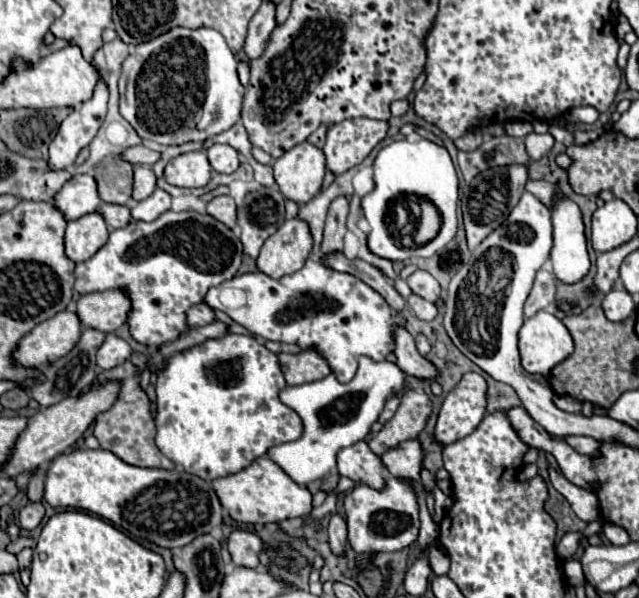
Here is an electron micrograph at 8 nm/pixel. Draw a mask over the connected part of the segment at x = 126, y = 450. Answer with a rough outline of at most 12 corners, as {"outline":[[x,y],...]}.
{"outline":[[135,366],[101,372],[121,380],[113,408],[95,420],[101,448],[133,466],[173,470],[155,444],[151,402]]}

